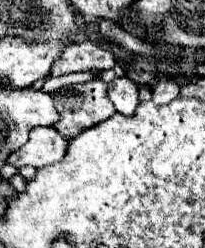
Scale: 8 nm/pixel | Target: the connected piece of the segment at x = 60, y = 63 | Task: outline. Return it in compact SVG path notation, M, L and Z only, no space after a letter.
M84 41L80 45L70 45L60 53L60 59L54 61L52 77L62 77L76 71L104 71L116 65L116 59L110 51L100 49L98 45Z

